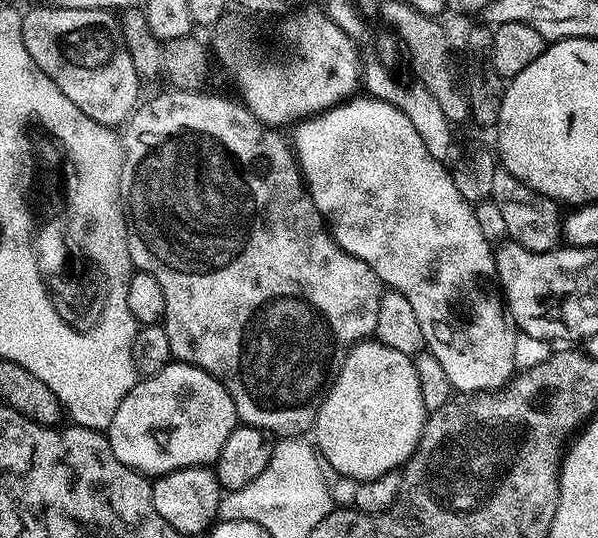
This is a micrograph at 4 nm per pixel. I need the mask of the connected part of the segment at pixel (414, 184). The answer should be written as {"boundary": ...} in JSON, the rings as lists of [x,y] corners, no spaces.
{"boundary":[[[359,94],[335,105],[334,108],[328,108],[325,112],[316,112],[314,116],[299,120],[294,128],[293,151],[296,160],[299,161],[303,183],[306,184],[307,191],[311,193],[317,210],[327,221],[331,235],[349,255],[368,264],[388,289],[409,298],[413,306],[413,314],[417,314],[417,322],[421,322],[421,334],[425,334],[426,351],[432,352],[437,362],[441,362],[441,367],[444,368],[452,389],[459,394],[483,394],[488,390],[499,390],[510,385],[517,372],[514,362],[514,342],[517,329],[509,315],[503,289],[495,273],[493,244],[482,234],[475,217],[475,208],[468,200],[461,198],[461,190],[457,190],[448,165],[442,160],[433,158],[433,154],[429,152],[429,146],[425,146],[421,134],[417,132],[417,126],[413,126],[413,122],[409,122],[409,118],[393,105],[372,99],[367,94]]]}

